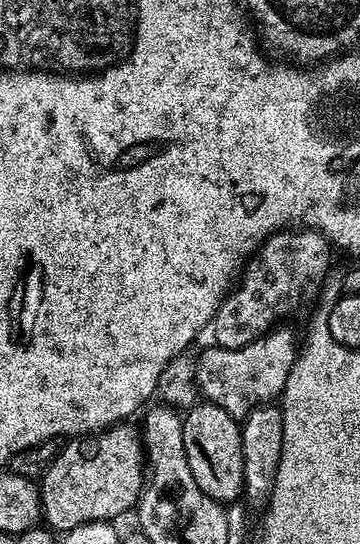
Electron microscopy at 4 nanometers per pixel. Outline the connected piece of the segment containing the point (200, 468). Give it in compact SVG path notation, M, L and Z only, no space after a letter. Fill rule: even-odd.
M202 401L182 419L184 450L191 474L199 488L221 505L233 504L244 493L243 452L240 423L218 405Z

